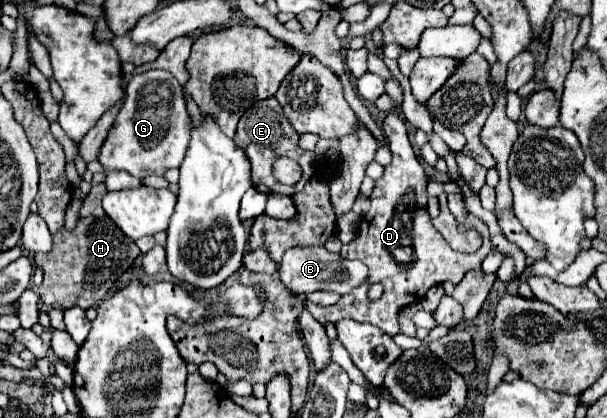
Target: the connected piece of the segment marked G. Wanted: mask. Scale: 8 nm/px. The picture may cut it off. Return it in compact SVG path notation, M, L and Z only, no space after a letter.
M148 70L128 80L124 104L100 150L100 164L108 170L126 170L132 176L162 176L184 160L192 136L192 120L178 80L166 70Z

